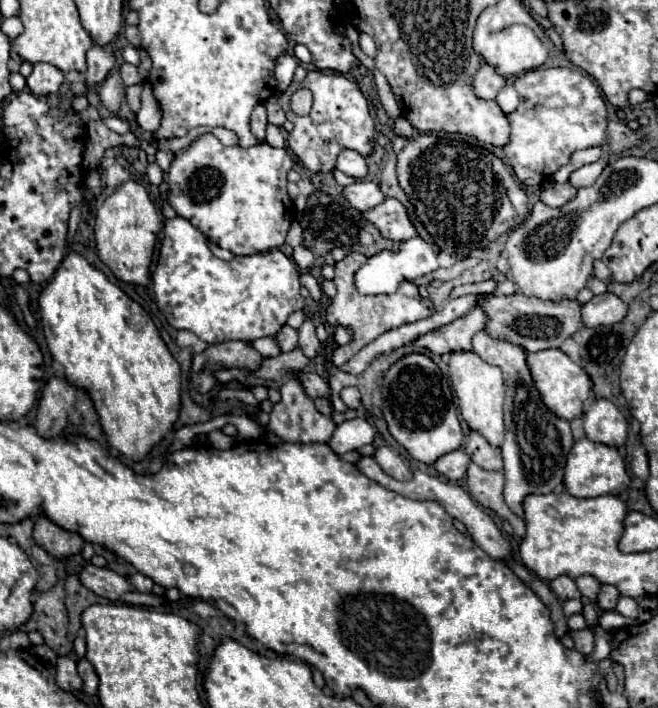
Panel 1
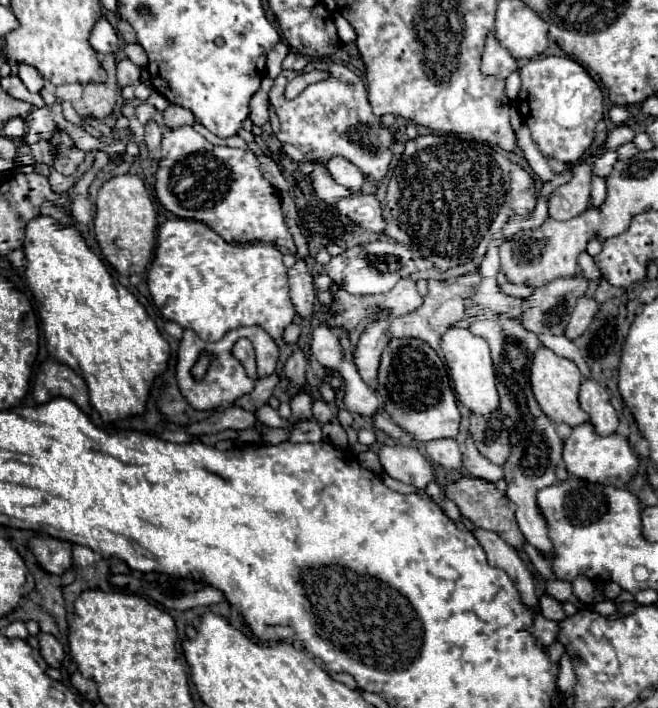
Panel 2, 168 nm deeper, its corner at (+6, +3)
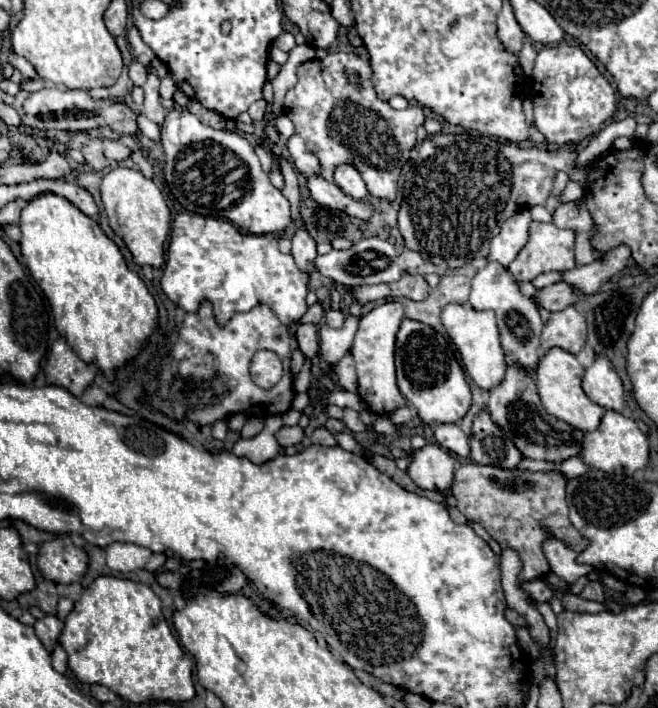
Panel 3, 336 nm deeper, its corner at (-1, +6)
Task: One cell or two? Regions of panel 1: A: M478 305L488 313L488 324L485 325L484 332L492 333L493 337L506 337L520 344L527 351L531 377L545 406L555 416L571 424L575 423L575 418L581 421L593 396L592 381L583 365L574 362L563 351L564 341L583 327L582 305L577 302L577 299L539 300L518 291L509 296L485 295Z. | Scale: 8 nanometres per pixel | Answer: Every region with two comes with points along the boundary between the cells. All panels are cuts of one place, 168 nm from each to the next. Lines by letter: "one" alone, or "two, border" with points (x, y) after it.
A: two, border (562, 348), (551, 347), (528, 353)

